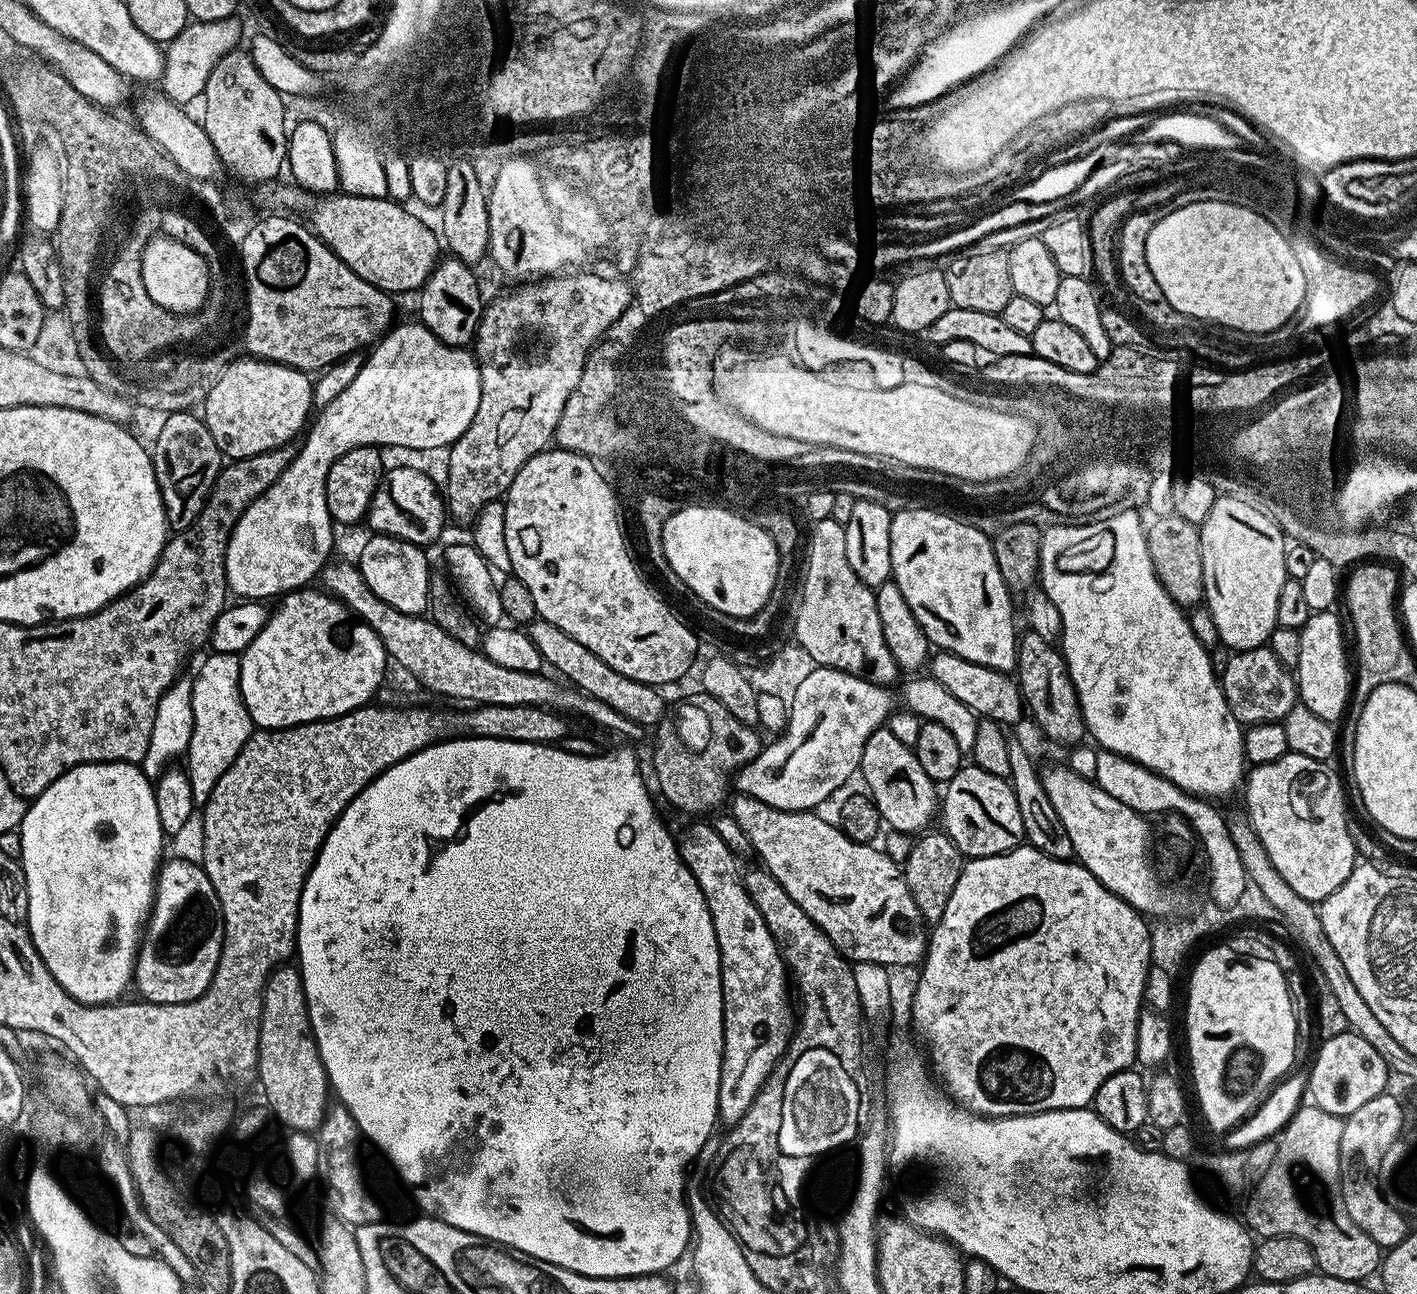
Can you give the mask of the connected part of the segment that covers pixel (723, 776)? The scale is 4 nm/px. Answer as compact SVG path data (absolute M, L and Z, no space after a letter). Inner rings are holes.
M696 690L673 708L671 705L670 716L673 720L665 718L655 729L656 753L652 764L656 767L656 784L661 794L680 812L712 814L723 809L735 772L760 753L761 733L753 725L734 718L718 698L703 690Z

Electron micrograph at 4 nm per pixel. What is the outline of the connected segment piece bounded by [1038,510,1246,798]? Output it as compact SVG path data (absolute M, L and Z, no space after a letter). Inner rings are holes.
M1119 510L1114 517L1102 520L1102 522L1092 523L1091 525L1054 526L1047 529L1042 536L1038 584L1042 591L1050 598L1050 602L1054 602L1054 606L1058 606L1058 614L1062 614L1062 634L1060 635L1058 647L1064 653L1064 661L1068 667L1068 673L1074 682L1074 690L1078 694L1078 702L1082 710L1082 718L1084 719L1087 735L1089 737L1093 736L1097 740L1095 743L1103 751L1113 752L1119 756L1130 758L1142 766L1146 766L1151 772L1156 772L1162 778L1174 782L1174 786L1178 786L1184 792L1190 792L1194 796L1216 798L1212 796L1228 796L1235 788L1237 791L1246 776L1246 761L1244 759L1245 729L1240 721L1234 718L1234 714L1224 697L1221 681L1216 676L1214 670L1211 669L1209 649L1204 648L1202 642L1198 642L1198 638L1194 638L1194 630L1190 626L1185 609L1175 604L1170 598L1170 594L1162 586L1162 582L1158 582L1158 574L1150 562L1148 534L1145 525L1143 523L1140 525L1139 514ZM1093 543L1097 544L1104 552L1096 553L1091 551L1088 558L1075 561L1075 568L1080 570L1078 572L1071 572L1070 569L1063 568L1063 566L1068 567L1064 565L1064 556L1067 552L1071 551L1076 545L1084 544L1088 546L1089 544L1093 545ZM1091 560L1104 565L1105 568L1100 568L1097 572L1086 572L1094 566Z

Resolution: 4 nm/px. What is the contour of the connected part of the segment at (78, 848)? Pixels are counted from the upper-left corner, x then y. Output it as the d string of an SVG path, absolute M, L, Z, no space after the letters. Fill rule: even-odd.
M98 762L97 764L79 764L73 768L68 769L67 772L55 780L50 786L46 786L46 790L42 790L42 794L38 794L25 807L24 817L18 829L20 833L20 854L18 863L21 870L24 872L24 881L26 882L26 894L28 895L28 933L32 936L32 945L38 950L38 954L42 958L42 962L46 962L46 966L50 970L50 974L54 974L54 978L62 986L62 990L66 990L66 994L70 994L78 1002L83 1004L110 1004L121 999L120 996L134 980L134 973L136 970L136 954L140 947L142 939L142 929L146 923L146 917L152 907L152 896L156 893L156 873L162 863L162 855L160 851L164 848L164 840L166 841L166 833L162 830L162 822L158 822L158 802L154 802L154 784L148 777L143 767L140 764L127 764L126 762Z

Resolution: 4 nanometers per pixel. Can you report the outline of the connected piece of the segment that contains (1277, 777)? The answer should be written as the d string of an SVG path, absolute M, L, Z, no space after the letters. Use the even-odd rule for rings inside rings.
M1289 751L1274 762L1255 765L1242 784L1244 804L1248 807L1246 818L1252 823L1262 846L1266 846L1266 854L1270 854L1270 862L1274 862L1274 870L1282 874L1282 882L1286 882L1294 894L1313 902L1334 894L1334 890L1350 878L1358 863L1358 853L1348 829L1350 816L1344 805L1344 788L1328 767L1325 761Z

